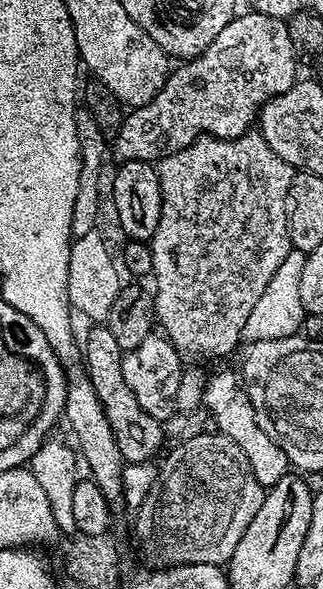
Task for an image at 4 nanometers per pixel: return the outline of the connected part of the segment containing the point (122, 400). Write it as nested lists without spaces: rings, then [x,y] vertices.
[[[106,325],[92,327],[95,328],[88,333],[87,340],[82,340],[81,343],[83,362],[87,365],[89,381],[93,381],[93,389],[97,389],[97,401],[101,401],[103,412],[109,421],[109,429],[113,429],[117,449],[123,454],[123,458],[128,464],[154,460],[154,455],[158,456],[164,450],[164,424],[158,419],[149,417],[149,413],[145,413],[145,409],[141,409],[141,404],[133,394],[133,389],[129,389],[129,385],[125,385],[125,377],[121,373],[124,351],[121,349],[121,345],[117,345],[113,333],[109,333]]]

